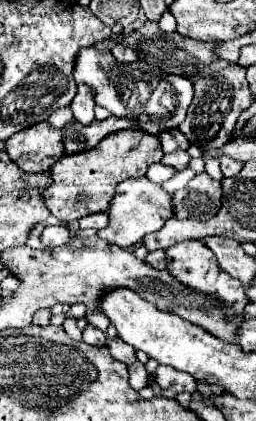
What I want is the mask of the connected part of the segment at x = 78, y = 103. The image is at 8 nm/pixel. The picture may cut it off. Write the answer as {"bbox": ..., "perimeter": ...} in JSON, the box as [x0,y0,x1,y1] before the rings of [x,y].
{"bbox":[72,83,94,123],"perimeter":[[[86,83],[78,85],[78,93],[72,101],[72,111],[74,111],[74,119],[78,123],[92,123],[94,121],[94,91],[92,87],[88,87]]]}

